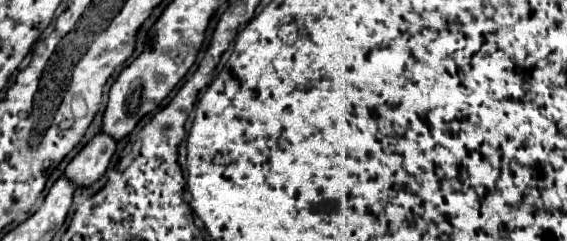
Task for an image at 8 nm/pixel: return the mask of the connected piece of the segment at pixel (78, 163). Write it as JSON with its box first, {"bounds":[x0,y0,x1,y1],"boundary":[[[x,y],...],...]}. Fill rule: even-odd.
{"bounds":[65,131,115,185],"boundary":[[[99,131],[97,135],[93,135],[93,139],[73,157],[73,161],[69,161],[65,175],[75,181],[77,185],[91,185],[93,181],[97,181],[107,165],[111,155],[115,153],[115,139],[103,131]]]}

